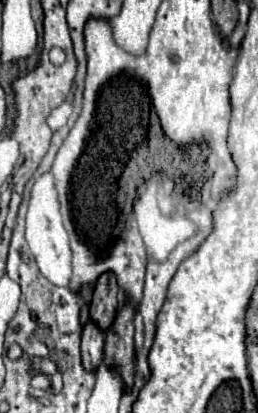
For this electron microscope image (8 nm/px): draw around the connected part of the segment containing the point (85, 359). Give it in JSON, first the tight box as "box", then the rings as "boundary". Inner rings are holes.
{"box":[82,320,104,370],"boundary":[[[88,320],[82,328],[82,364],[86,370],[96,370],[102,362],[102,348],[104,348],[104,332]]]}

